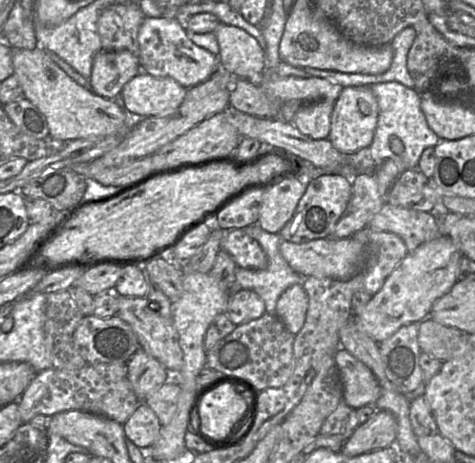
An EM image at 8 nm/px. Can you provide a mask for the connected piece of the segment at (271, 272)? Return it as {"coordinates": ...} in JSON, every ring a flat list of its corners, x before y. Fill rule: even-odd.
{"coordinates":[[258,222,245,227,243,230,248,236,260,244,267,255,268,266,265,269,249,269,238,266,235,271,235,281,231,288,231,292,237,292,241,289,256,292,265,302,266,313,275,315,279,297,290,286,296,283,302,283,303,277,295,272,282,256,280,252,280,244,283,239,279,233,270,233,265,231]]}

